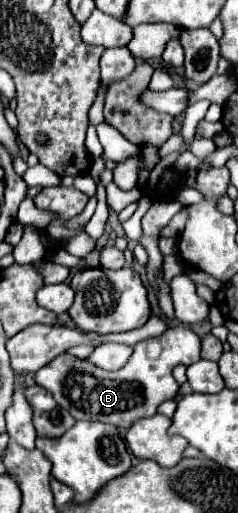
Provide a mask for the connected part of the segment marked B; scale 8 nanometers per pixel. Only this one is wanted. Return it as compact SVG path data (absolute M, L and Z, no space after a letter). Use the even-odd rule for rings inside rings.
M188 325L170 327L162 337L140 341L134 347L130 361L118 371L102 371L92 363L74 359L72 355L58 355L54 361L36 371L36 383L50 391L60 407L66 407L74 419L102 421L116 427L130 427L134 419L150 417L158 405L178 395L178 383L172 375L176 365L192 365L200 359L200 337ZM90 375L94 379L80 379Z

